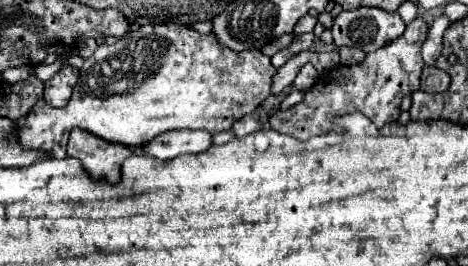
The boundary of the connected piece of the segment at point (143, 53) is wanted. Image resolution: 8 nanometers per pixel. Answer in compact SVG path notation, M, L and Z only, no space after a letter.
M145 24L119 38L115 44L101 44L93 56L85 58L69 104L55 108L45 100L37 102L25 122L17 122L17 134L25 148L41 148L53 158L65 158L67 138L73 128L83 128L103 140L119 142L129 148L139 148L151 142L151 138L171 130L201 128L211 134L225 132L273 94L271 86L275 74L277 68L271 66L271 58L263 56L259 50L227 50L213 34L199 34L183 24Z

